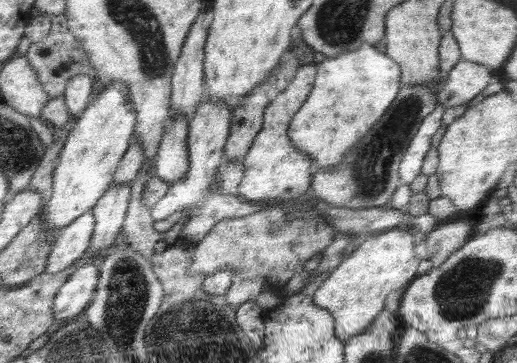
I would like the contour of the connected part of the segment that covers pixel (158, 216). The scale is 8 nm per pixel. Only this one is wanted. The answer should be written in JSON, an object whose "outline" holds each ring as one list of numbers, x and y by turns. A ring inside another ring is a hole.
{"outline":[[206,95,202,99,202,103,195,111,195,116,190,119,189,134,187,139,188,145,188,171,185,176,178,181,171,182,171,186,167,189,167,192,154,204,152,205,152,217,156,221,166,219,170,217,172,213,178,213,178,211,184,211,184,227,180,231,177,240,183,239,183,241,191,241,191,243,198,243,215,227,219,221,226,218,239,218,256,213,262,208,268,208,270,206,264,206,259,201,253,203,252,201,244,201,240,197,233,195,221,194,218,190,213,190,213,183,217,179,217,172,223,162,223,154,226,152,226,145,228,137,231,135,231,108,225,101,211,101]]}

